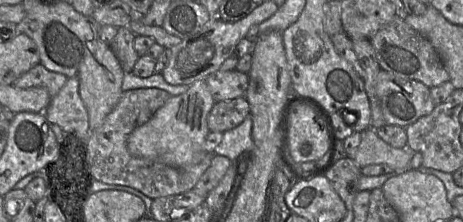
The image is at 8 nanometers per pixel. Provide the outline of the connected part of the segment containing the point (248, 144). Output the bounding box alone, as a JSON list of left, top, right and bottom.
[214,113,253,161]

